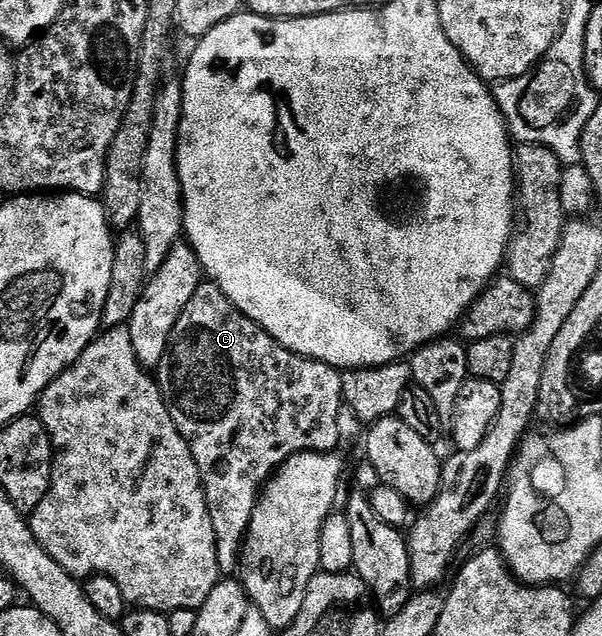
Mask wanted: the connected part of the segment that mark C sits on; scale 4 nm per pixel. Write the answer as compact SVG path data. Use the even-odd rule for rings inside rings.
M202 284L195 292L195 296L191 296L187 308L183 308L183 312L179 316L179 324L175 324L175 328L171 332L167 352L163 356L160 366L156 367L155 381L161 387L161 395L165 397L165 403L169 405L171 420L175 420L179 432L187 440L195 464L201 473L201 482L205 486L205 499L209 505L211 524L215 528L215 536L217 537L217 559L222 575L233 576L238 573L245 534L249 530L249 521L257 503L257 495L261 493L265 483L272 478L273 473L288 458L296 454L323 454L338 449L337 441L341 438L341 426L337 421L341 418L341 410L343 411L341 376L342 371L335 366L328 366L326 362L317 362L314 358L302 358L300 354L292 354L290 350L280 346L264 328L251 321L246 314L241 314L236 310L229 297L217 286Z

